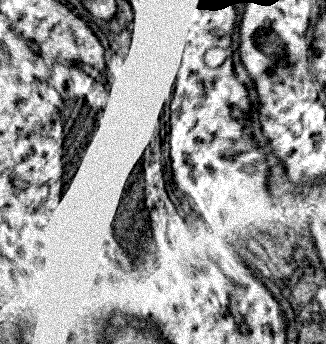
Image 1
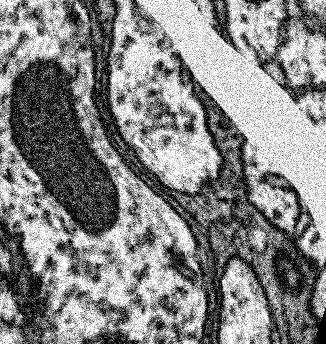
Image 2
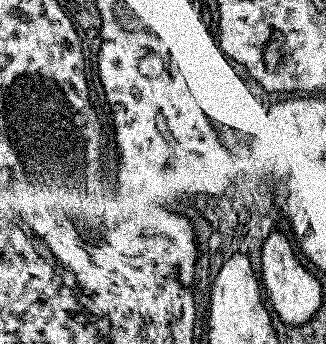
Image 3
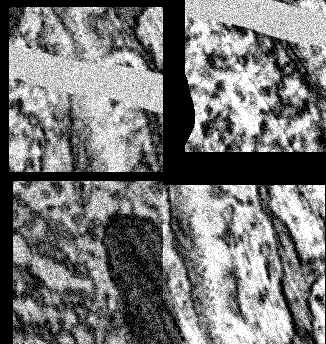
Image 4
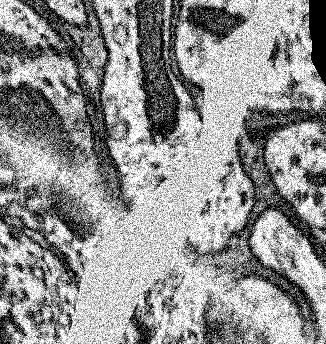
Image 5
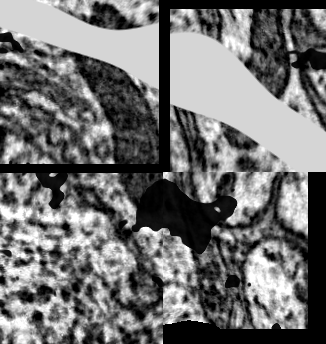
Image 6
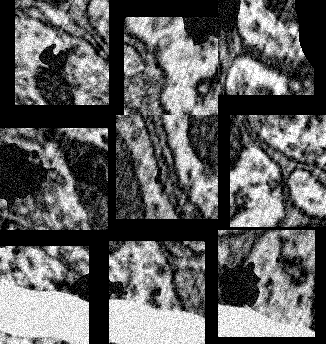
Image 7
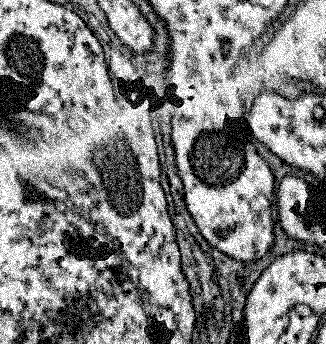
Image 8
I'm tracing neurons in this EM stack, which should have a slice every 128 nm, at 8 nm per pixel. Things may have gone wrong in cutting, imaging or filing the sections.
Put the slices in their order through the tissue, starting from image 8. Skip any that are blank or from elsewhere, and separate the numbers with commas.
8, 7, 6, 5, 4, 3, 2, 1

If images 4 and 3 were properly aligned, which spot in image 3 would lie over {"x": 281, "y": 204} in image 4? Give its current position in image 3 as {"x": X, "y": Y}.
{"x": 243, "y": 38}

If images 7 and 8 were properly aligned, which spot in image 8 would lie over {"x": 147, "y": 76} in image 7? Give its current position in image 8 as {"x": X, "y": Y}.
{"x": 135, "y": 56}

